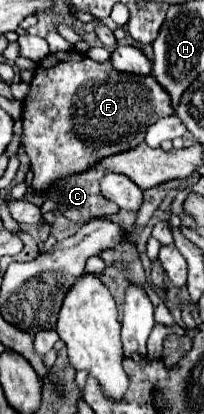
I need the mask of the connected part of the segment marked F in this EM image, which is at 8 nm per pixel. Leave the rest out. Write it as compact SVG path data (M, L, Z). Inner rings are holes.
M75 50L45 56L35 68L21 116L21 144L35 176L35 194L43 194L61 176L83 172L105 156L137 146L153 122L171 114L171 98L153 76L123 74L109 62L97 64Z

